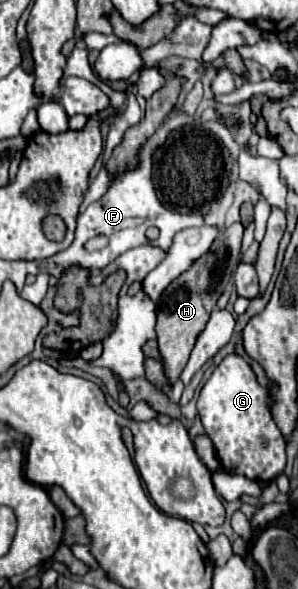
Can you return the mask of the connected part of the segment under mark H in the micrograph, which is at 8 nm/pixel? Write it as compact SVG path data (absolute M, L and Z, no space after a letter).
M241 223L227 227L223 237L211 247L211 251L207 255L199 257L175 281L171 281L171 285L159 297L159 303L155 309L155 313L157 313L157 341L159 341L159 355L163 361L163 371L165 371L169 385L179 381L179 375L181 375L183 367L187 365L187 359L195 347L195 339L207 325L207 319L217 305L217 299L221 297L221 293L225 289L225 281L233 279L233 271L239 265L241 237L243 237Z

